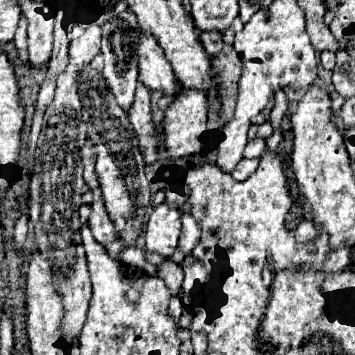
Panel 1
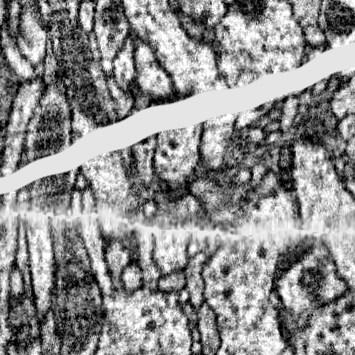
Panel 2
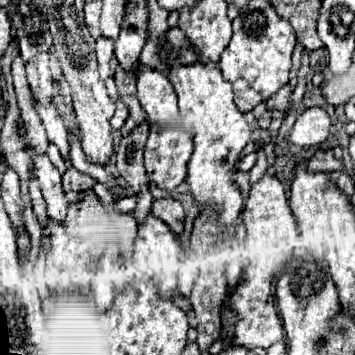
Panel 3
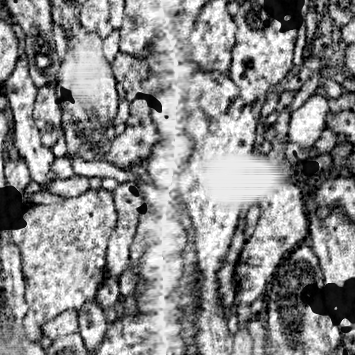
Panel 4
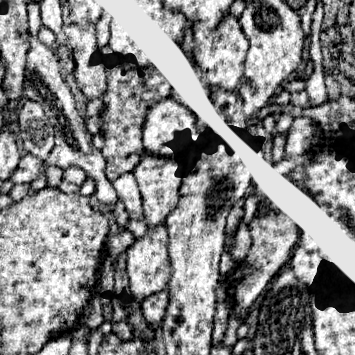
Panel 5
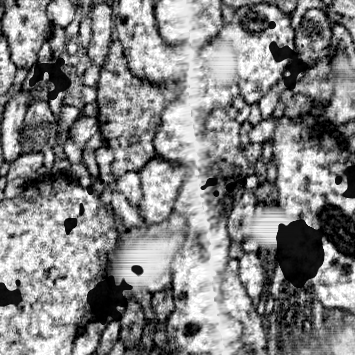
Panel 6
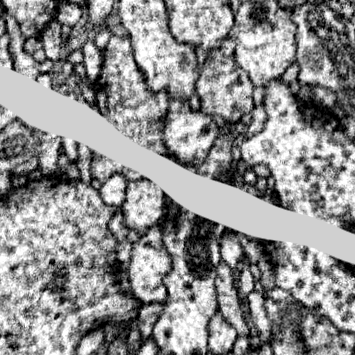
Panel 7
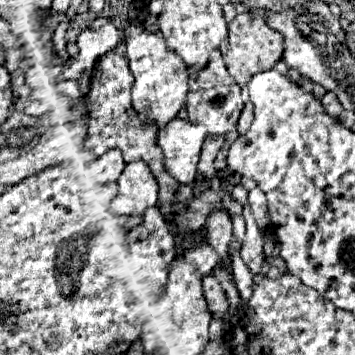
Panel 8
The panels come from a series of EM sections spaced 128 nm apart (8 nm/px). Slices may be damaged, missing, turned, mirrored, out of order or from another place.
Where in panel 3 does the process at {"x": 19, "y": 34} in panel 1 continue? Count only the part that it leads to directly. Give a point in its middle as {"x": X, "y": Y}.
{"x": 57, "y": 133}

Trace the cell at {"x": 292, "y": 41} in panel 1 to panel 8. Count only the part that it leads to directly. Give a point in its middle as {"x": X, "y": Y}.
{"x": 254, "y": 49}

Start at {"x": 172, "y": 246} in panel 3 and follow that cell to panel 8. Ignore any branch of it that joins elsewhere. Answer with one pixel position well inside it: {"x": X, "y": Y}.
{"x": 153, "y": 248}

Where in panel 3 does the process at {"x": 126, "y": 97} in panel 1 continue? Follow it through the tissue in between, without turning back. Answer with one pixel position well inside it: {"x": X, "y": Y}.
{"x": 114, "y": 5}

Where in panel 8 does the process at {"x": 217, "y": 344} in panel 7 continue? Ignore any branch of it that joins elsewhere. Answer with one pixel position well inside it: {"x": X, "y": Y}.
{"x": 218, "y": 305}

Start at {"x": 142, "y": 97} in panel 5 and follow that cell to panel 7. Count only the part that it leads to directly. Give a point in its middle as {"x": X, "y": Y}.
{"x": 133, "y": 118}

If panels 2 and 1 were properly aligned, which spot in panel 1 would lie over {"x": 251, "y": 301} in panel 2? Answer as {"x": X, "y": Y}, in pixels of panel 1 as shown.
{"x": 242, "y": 293}

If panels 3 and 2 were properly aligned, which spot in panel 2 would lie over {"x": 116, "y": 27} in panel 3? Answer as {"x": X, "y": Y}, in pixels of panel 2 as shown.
{"x": 112, "y": 14}

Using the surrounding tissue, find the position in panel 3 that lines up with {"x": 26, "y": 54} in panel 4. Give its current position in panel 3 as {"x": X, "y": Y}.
{"x": 18, "y": 47}

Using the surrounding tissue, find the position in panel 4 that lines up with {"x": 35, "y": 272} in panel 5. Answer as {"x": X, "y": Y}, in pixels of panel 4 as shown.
{"x": 46, "y": 268}

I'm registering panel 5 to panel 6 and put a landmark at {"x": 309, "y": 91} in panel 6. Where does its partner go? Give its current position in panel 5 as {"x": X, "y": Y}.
{"x": 315, "y": 91}

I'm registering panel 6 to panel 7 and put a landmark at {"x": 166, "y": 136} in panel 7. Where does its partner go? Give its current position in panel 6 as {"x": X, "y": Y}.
{"x": 163, "y": 152}

